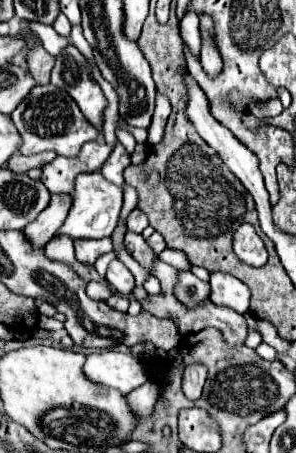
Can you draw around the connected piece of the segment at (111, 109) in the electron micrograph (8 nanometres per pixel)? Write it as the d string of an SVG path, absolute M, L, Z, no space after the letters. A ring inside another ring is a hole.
M92 70L92 76L100 82L100 88L104 90L104 96L106 96L106 100L108 100L108 110L104 112L102 134L104 134L104 140L114 146L114 142L116 142L116 134L114 134L114 132L116 132L118 122L120 122L120 114L118 114L118 96L116 96L116 92L112 90L112 86L100 76L98 70Z

